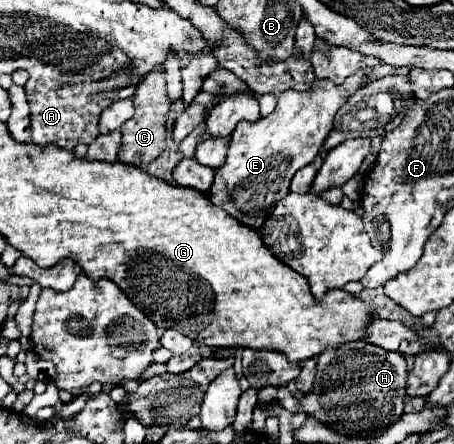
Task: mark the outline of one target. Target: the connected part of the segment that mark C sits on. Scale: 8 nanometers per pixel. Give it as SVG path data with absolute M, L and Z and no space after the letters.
M153 70L153 74L147 74L145 80L137 86L133 102L135 102L135 116L121 126L123 146L119 152L119 162L131 166L143 166L153 162L165 150L165 140L167 140L165 124L167 124L167 114L171 110L169 108L171 102L165 92L165 72Z

